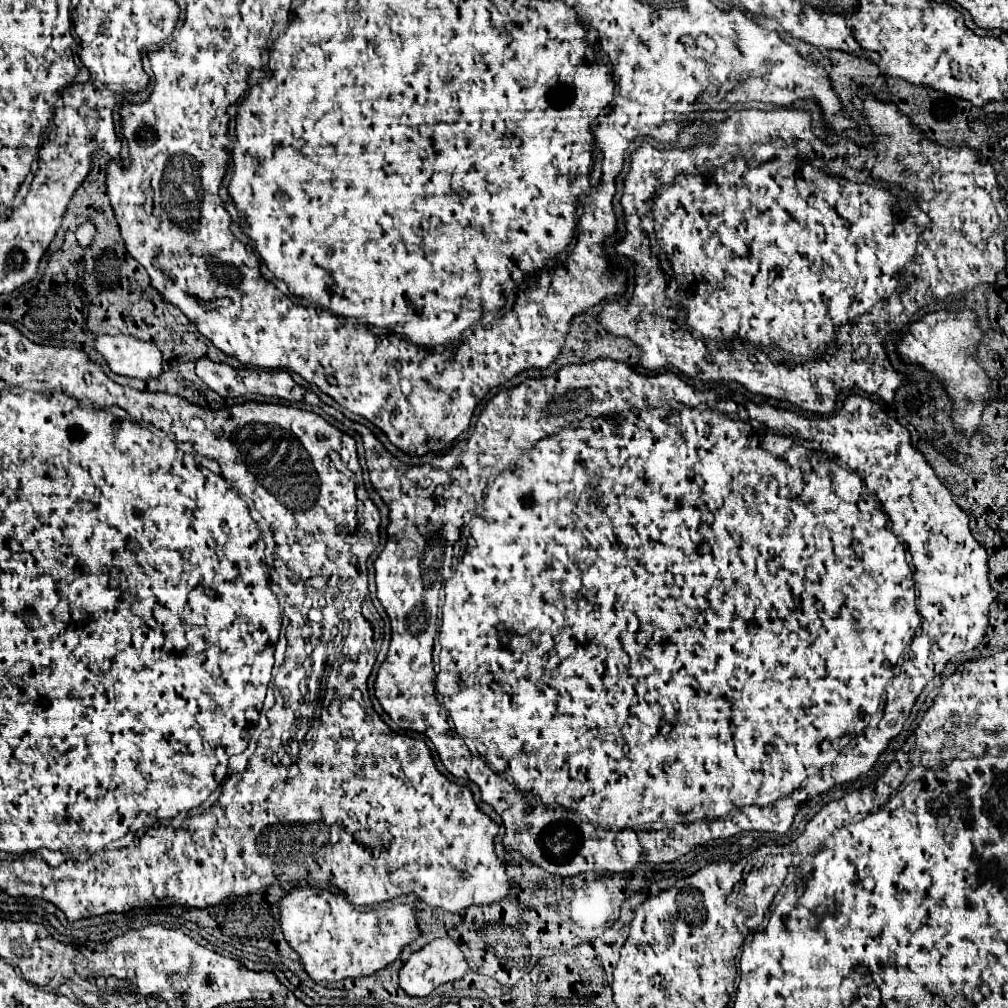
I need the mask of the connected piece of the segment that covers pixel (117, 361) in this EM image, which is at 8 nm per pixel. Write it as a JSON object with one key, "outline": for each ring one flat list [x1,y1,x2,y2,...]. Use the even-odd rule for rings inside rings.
{"outline":[[100,335,96,337,96,351,118,375,148,381,162,373,162,353,154,343,130,335]]}

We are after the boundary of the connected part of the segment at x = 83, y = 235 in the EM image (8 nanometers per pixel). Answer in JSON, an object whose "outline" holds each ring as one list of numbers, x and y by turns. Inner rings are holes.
{"outline":[[84,223,84,225,76,231,76,237,78,237,78,243,80,243,82,247,90,245,90,241,92,241,92,237,94,237,94,227,92,227,90,223]]}

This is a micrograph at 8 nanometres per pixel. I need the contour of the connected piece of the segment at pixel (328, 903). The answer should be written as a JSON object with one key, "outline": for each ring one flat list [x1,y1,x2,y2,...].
{"outline":[[320,887,292,889,278,901,280,929,290,947,300,955,304,971,316,983,356,979,372,975,394,963,402,947,420,937,420,927,412,905,378,909,356,909,342,895]]}

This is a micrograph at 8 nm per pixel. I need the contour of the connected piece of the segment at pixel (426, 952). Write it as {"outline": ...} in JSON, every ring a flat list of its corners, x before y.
{"outline":[[436,939,422,947,420,951,412,953,412,957,404,963,400,969,400,985,406,995,410,997,426,997,430,995,438,985,444,985,448,981,462,979,462,975,468,971,468,963,460,951,460,947,452,939]]}

